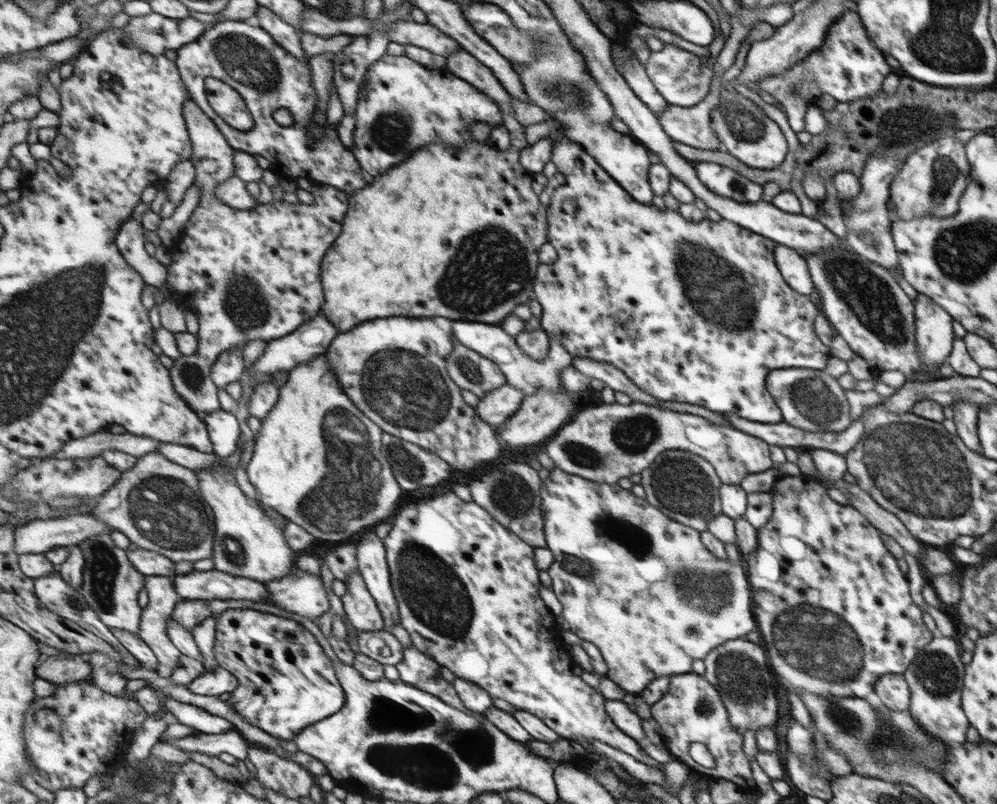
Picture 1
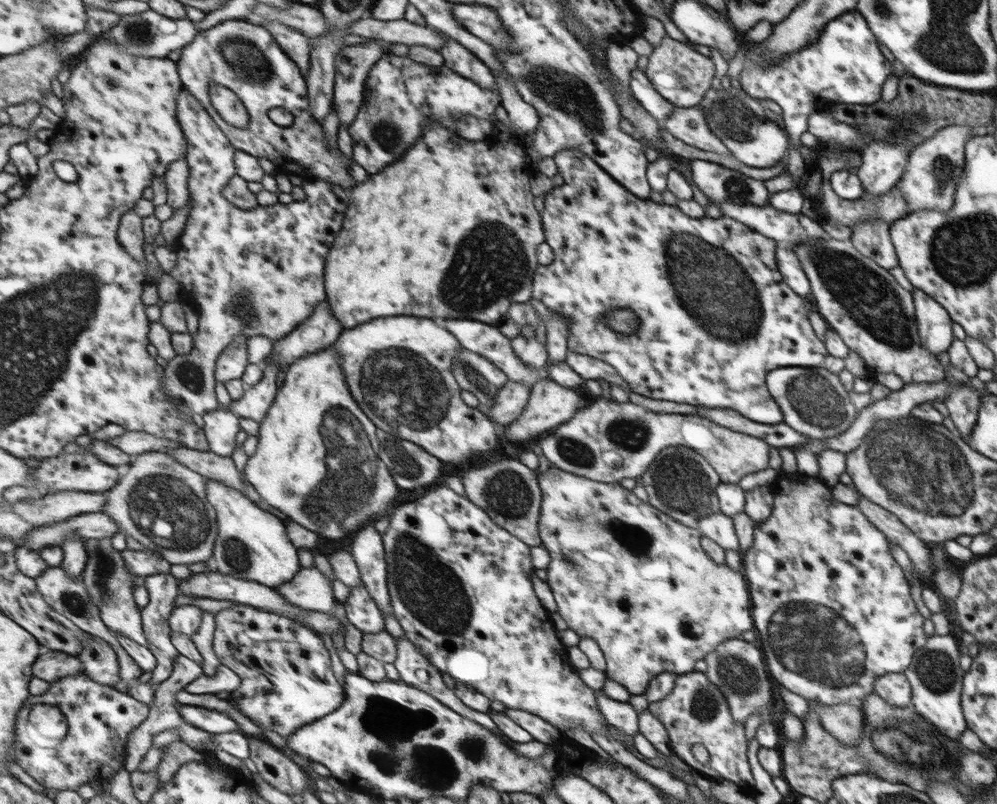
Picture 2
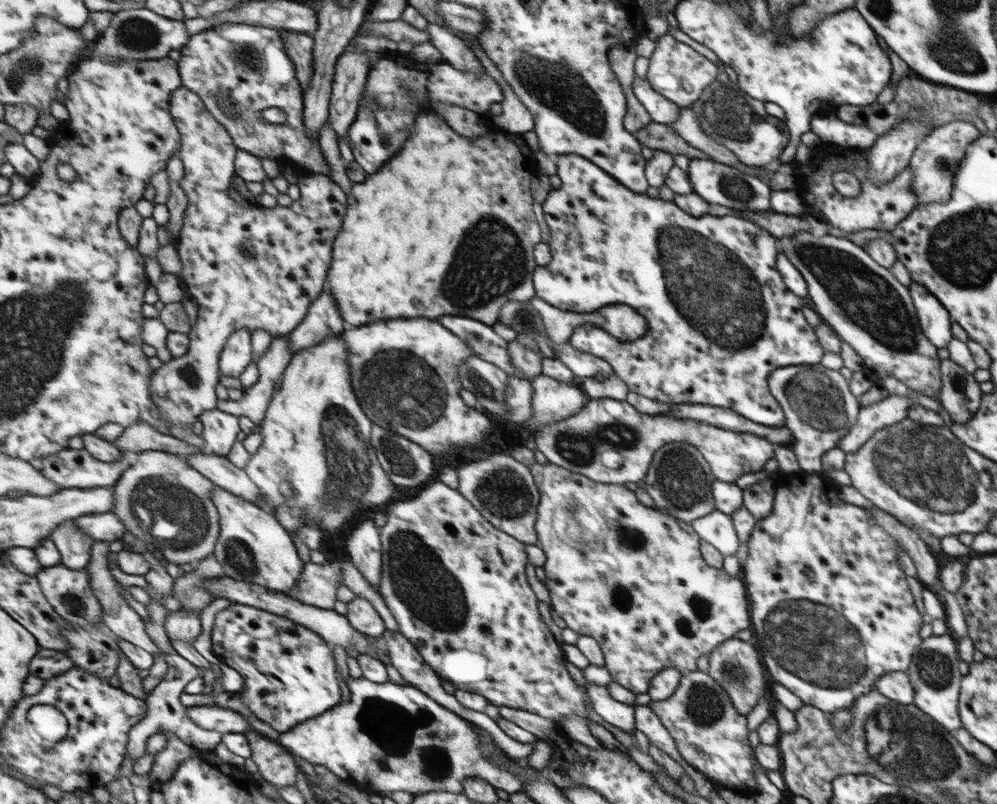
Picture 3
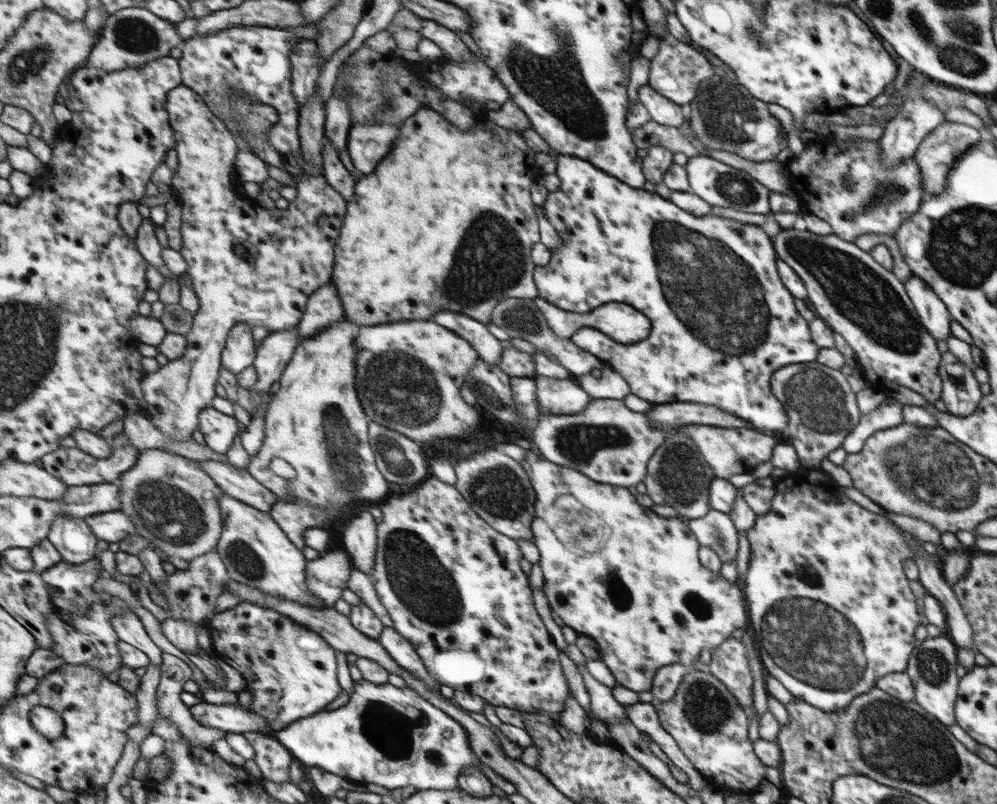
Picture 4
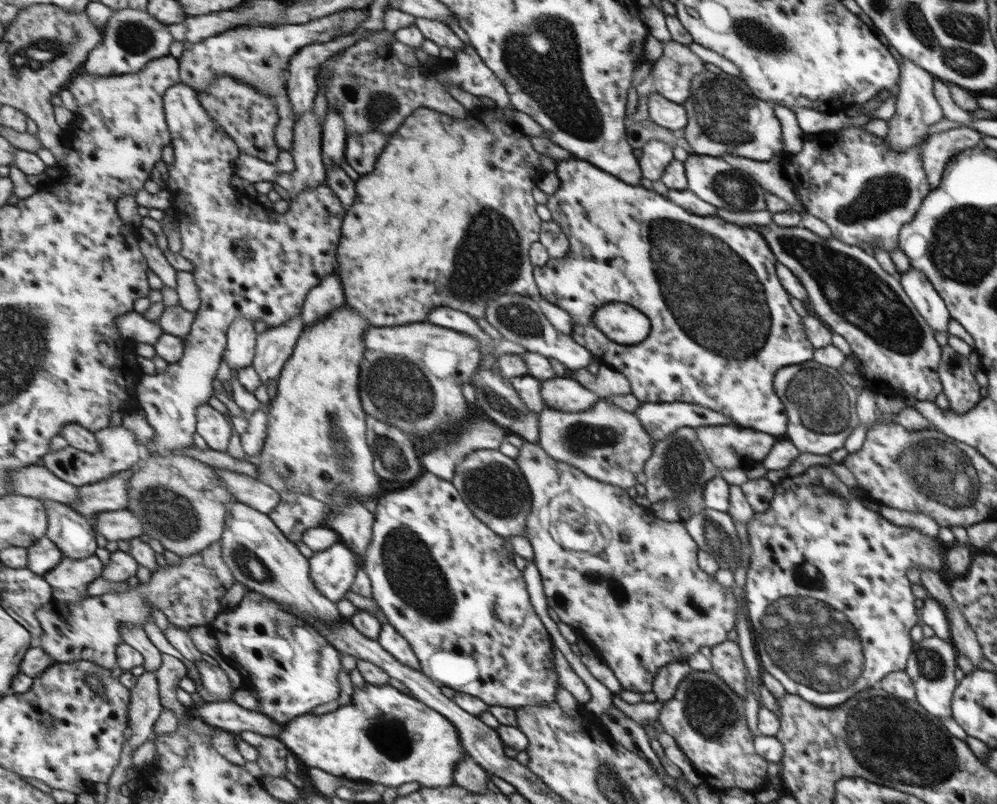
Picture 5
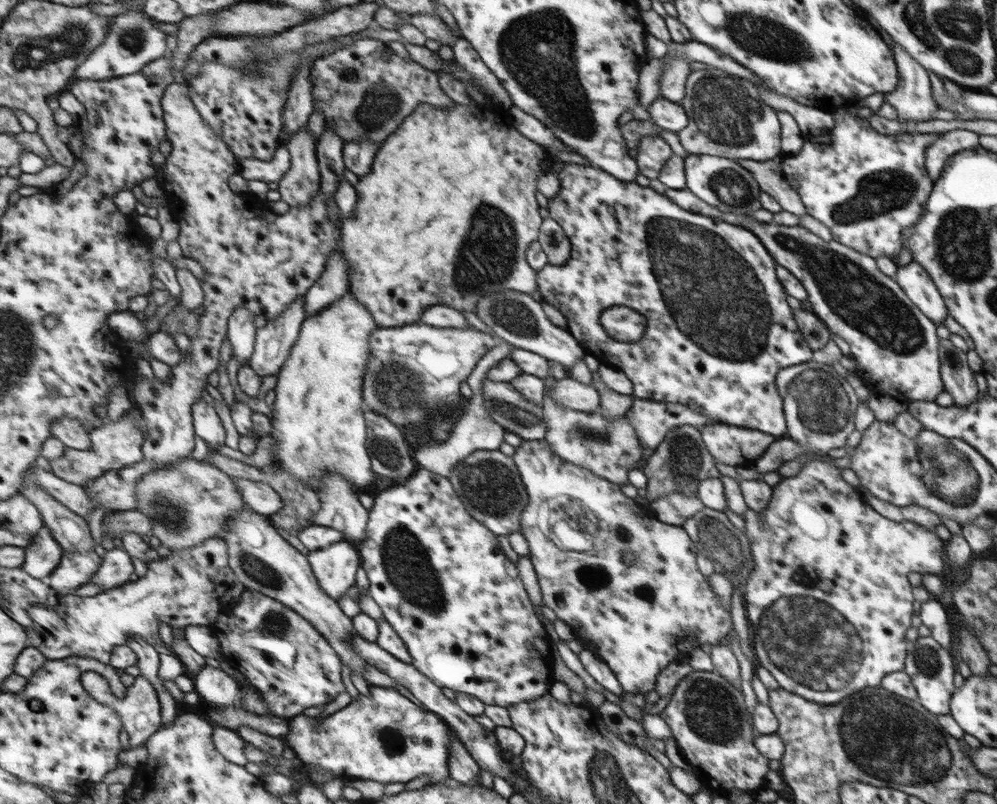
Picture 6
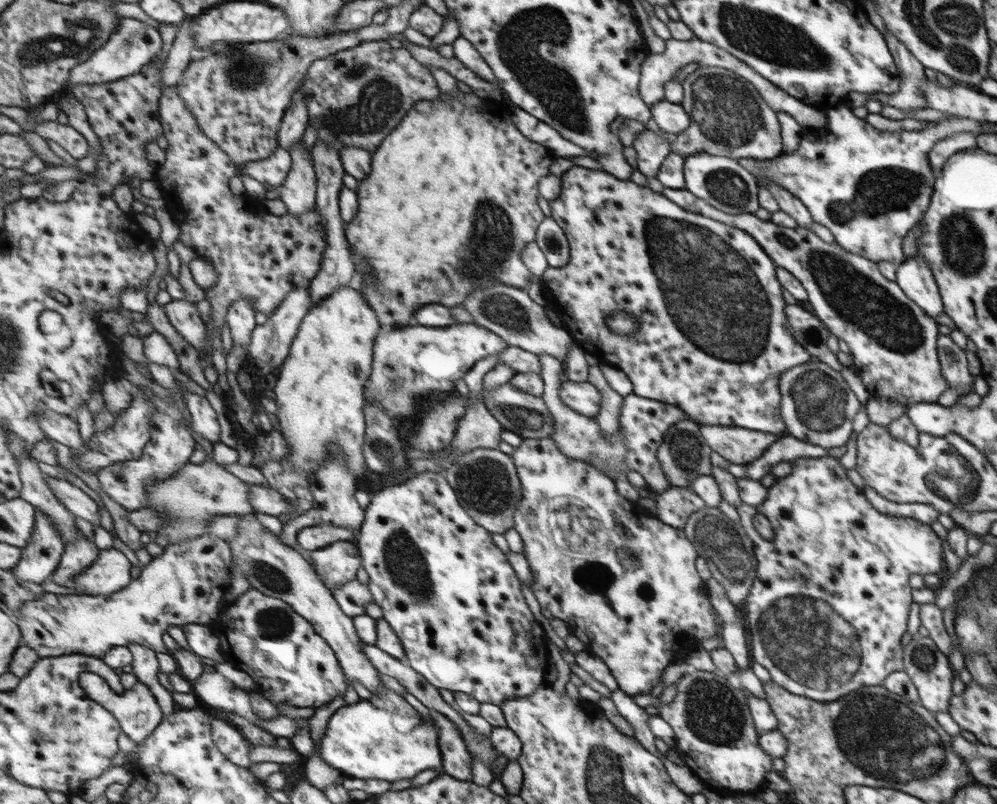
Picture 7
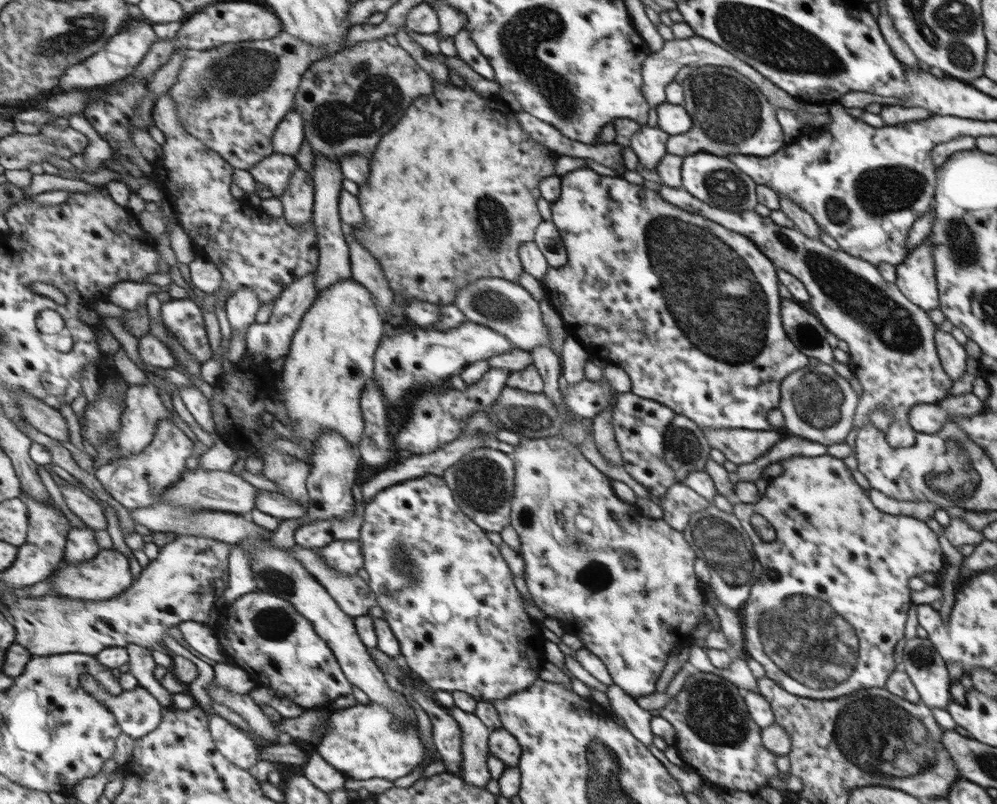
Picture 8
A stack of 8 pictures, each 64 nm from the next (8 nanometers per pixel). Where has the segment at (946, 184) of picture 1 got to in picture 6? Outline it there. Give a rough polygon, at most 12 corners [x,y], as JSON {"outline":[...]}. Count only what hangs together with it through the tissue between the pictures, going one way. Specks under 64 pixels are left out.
{"outline":[[970,130],[938,135],[926,153],[934,184],[950,157],[980,146]]}

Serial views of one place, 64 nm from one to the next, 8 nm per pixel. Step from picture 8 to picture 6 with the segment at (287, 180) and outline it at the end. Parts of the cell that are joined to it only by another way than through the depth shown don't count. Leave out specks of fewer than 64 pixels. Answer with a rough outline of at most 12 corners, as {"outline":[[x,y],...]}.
{"outline":[[282,146],[272,160],[239,160],[249,180],[282,182],[293,154]]}

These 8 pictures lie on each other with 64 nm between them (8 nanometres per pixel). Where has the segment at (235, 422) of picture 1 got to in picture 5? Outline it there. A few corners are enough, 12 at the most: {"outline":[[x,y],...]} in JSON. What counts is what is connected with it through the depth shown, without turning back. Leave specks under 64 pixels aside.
{"outline":[[209,404],[198,413],[199,434],[228,452],[234,424]]}

